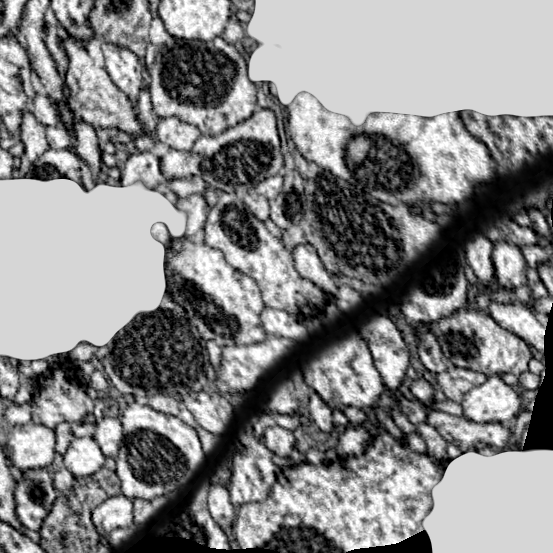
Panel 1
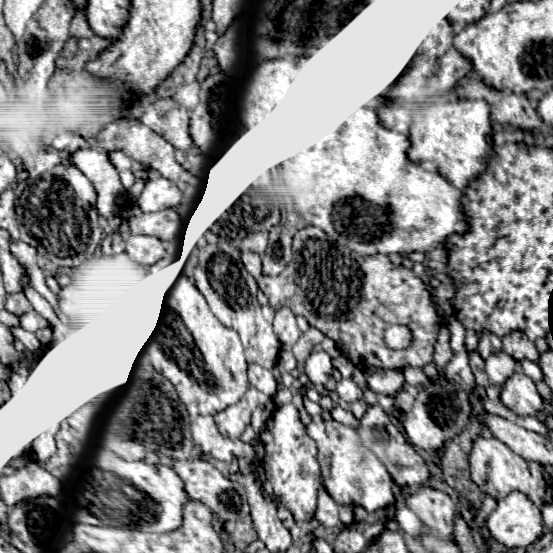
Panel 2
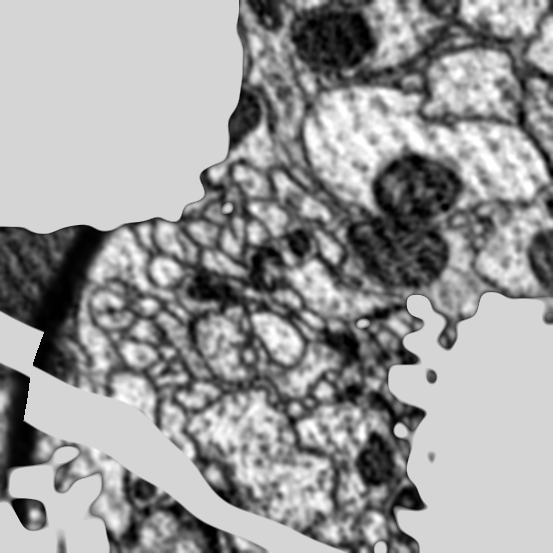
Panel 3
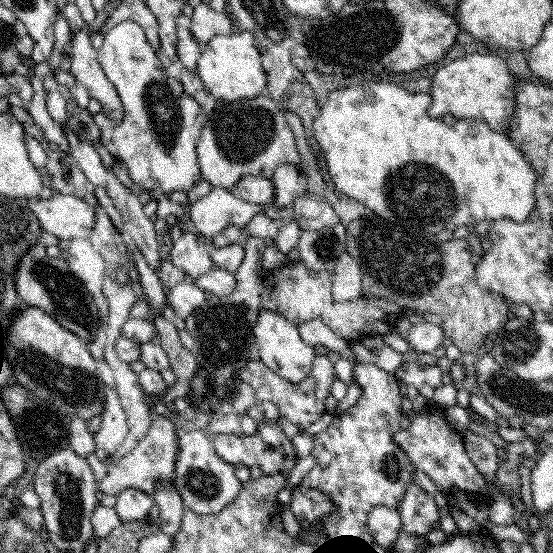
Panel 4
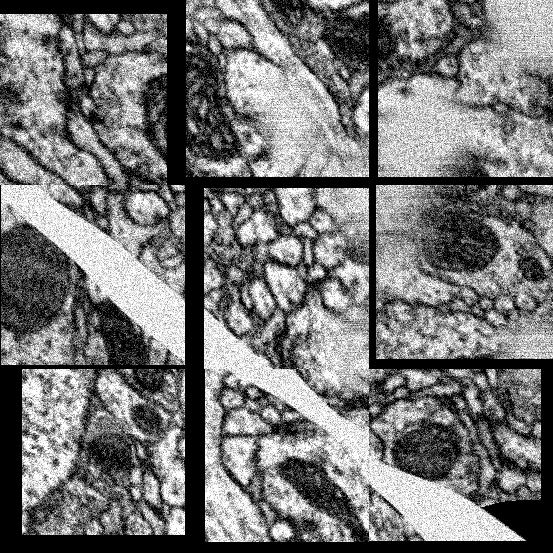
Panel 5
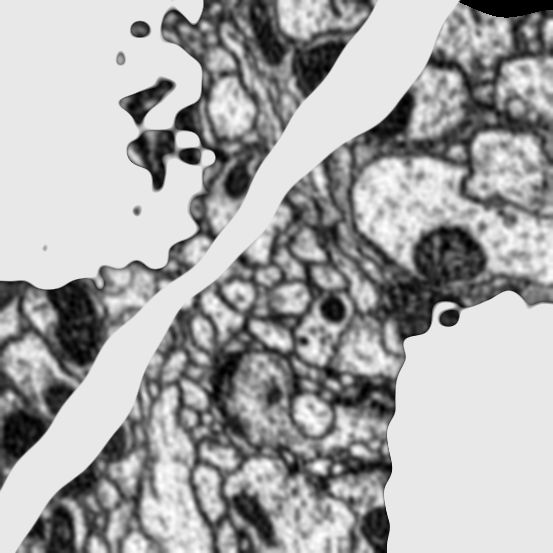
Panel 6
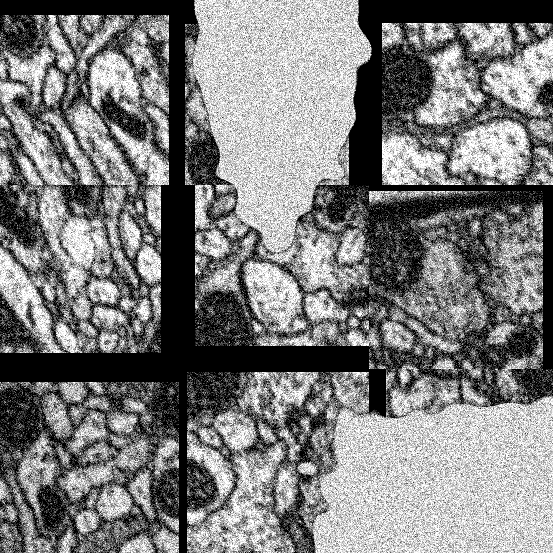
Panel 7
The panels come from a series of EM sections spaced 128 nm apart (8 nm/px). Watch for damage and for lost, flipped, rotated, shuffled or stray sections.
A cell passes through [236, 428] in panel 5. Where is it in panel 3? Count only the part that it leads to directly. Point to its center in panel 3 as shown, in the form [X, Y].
[196, 397]

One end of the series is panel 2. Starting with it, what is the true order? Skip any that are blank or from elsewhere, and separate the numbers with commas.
2, 1, 7, 4, 3, 6, 5

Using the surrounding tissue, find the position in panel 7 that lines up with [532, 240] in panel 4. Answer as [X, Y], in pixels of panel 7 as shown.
[517, 248]

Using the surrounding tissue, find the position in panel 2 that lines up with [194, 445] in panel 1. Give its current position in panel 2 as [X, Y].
[164, 498]

